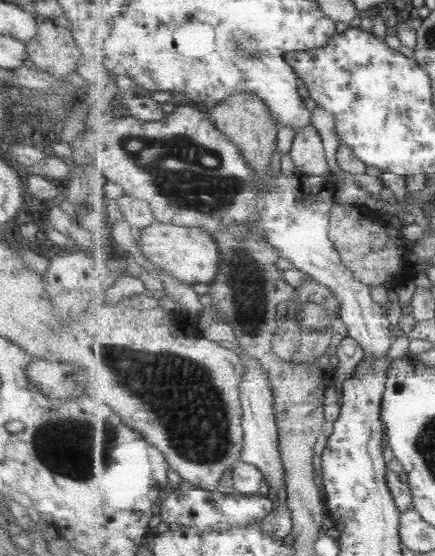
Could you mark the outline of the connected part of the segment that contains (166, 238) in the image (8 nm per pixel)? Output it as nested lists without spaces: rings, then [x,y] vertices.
[[[155,221],[136,231],[142,253],[158,268],[188,285],[211,284],[220,271],[220,247],[215,237],[201,227]]]

